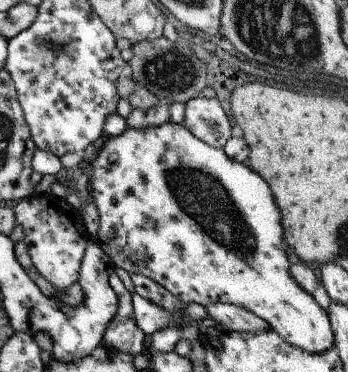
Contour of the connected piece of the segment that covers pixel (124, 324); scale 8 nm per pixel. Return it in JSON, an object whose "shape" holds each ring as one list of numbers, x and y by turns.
{"shape":[[113,270,108,272,108,283,115,293,117,310,101,335,101,344,135,356,142,353,141,344,145,333,138,327,132,315,130,293]]}

